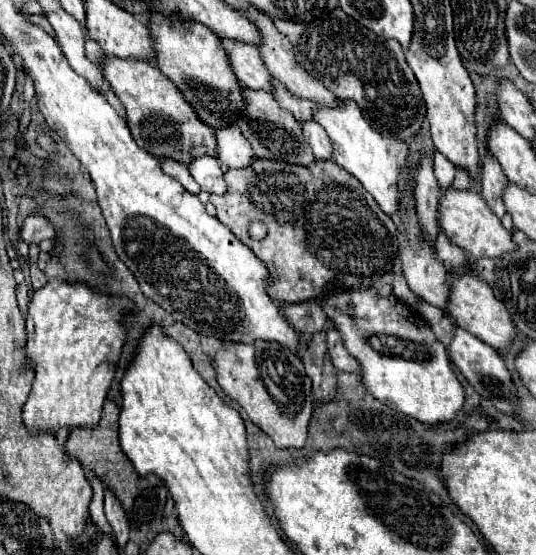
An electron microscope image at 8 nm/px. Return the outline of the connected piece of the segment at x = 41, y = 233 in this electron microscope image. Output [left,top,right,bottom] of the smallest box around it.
[19,216,53,244]

